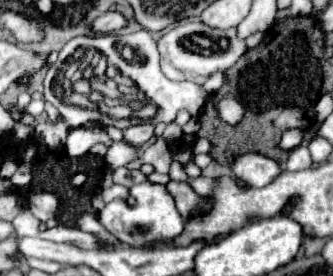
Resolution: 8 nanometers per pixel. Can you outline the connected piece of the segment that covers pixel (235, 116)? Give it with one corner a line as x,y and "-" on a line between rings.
232,96
222,98
218,110
220,110
220,118
224,122
228,122
228,124
238,124
242,120
242,116
244,116
244,106

